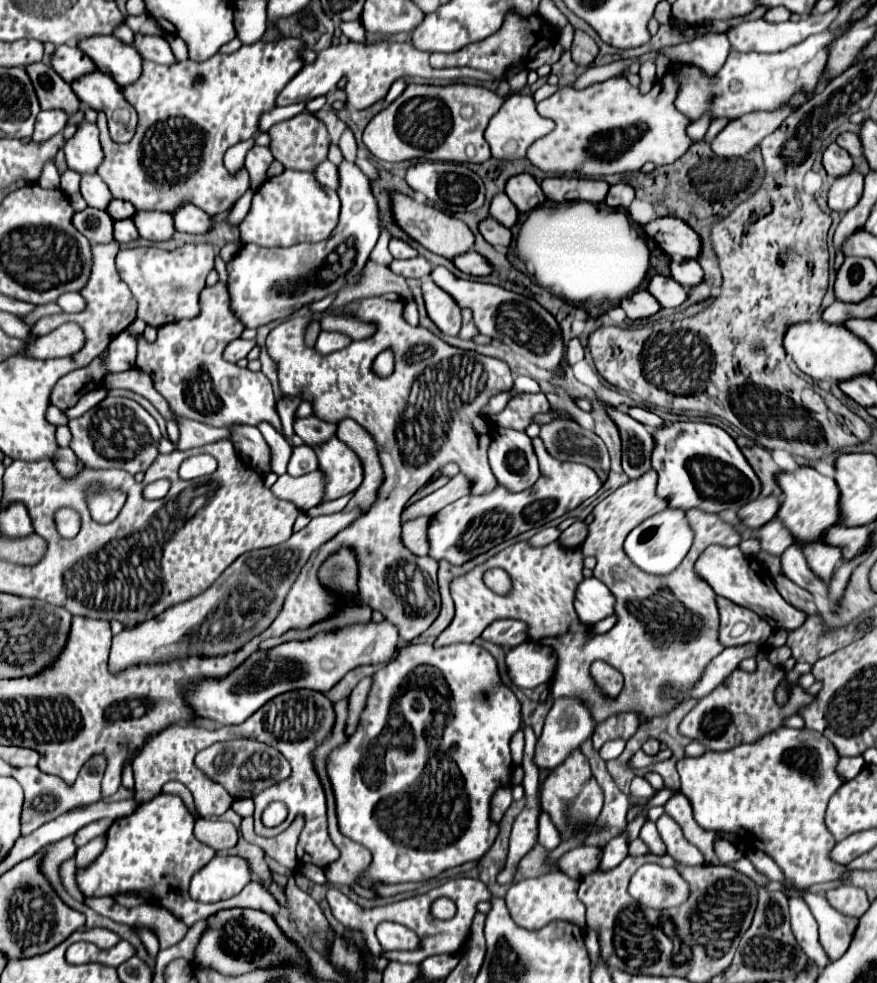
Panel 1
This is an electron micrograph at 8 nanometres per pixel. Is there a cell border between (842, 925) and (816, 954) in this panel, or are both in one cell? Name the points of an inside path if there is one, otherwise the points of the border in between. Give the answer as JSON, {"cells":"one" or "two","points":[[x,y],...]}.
{"cells":"two","points":[[797,893],[797,895],[803,898],[803,901],[810,908],[810,912],[814,915],[818,925],[820,944],[831,961]]}

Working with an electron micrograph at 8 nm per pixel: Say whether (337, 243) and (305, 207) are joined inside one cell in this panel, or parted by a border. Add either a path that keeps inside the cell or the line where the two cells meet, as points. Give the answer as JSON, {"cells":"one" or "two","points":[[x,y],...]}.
{"cells":"two","points":[[242,244],[254,243],[261,247],[290,247],[304,242],[323,243],[323,241],[326,241],[331,236],[339,222],[341,200],[337,190]]}

